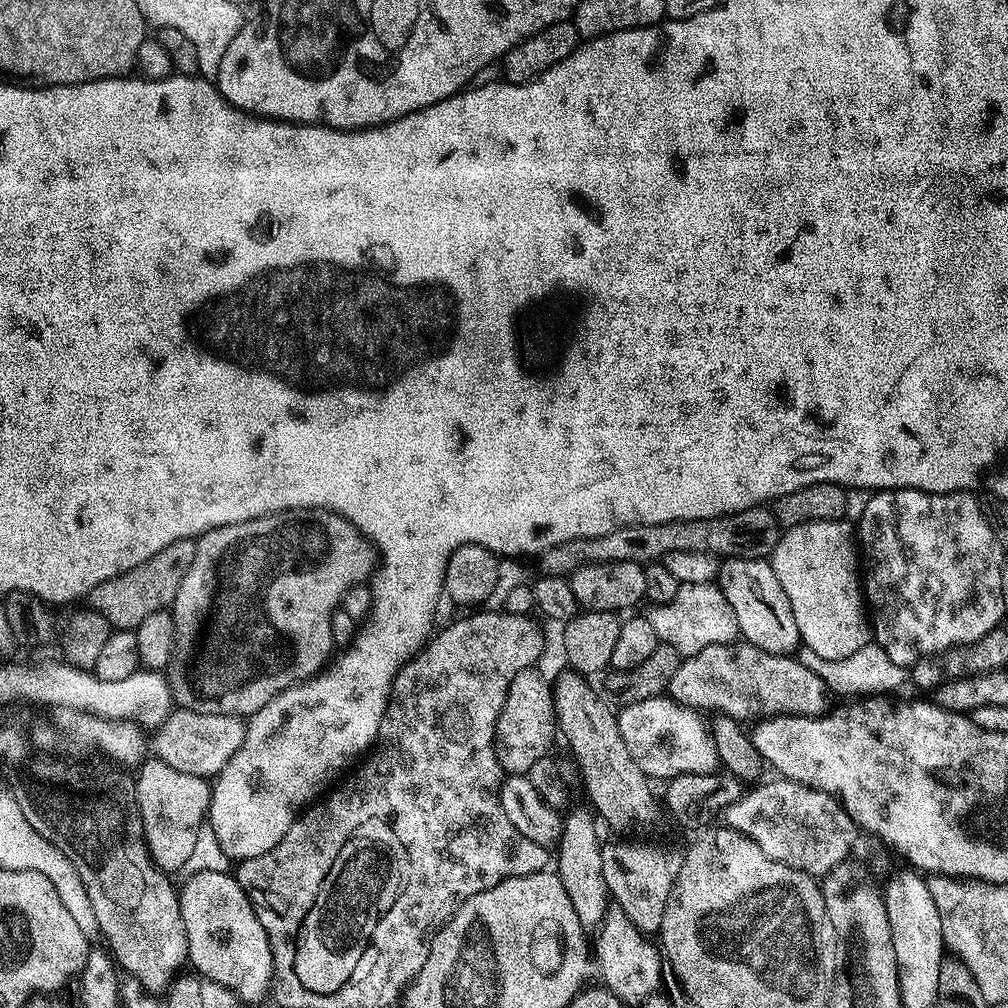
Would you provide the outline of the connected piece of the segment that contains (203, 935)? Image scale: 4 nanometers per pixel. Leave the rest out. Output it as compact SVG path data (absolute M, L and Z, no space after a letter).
M199 872L187 877L179 889L182 922L188 939L189 965L193 964L195 971L204 980L212 980L233 992L235 996L247 998L256 996L273 987L274 973L272 970L272 951L266 930L262 922L258 922L258 914L254 914L248 895L242 890L235 875L228 872Z

